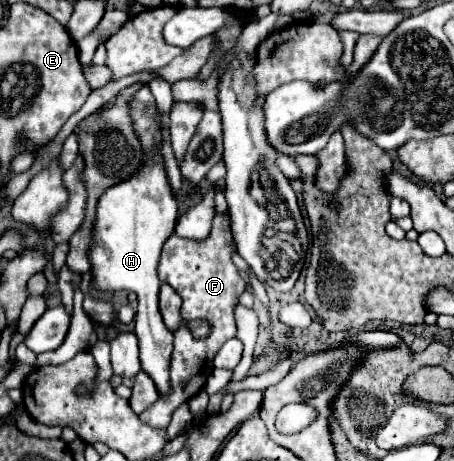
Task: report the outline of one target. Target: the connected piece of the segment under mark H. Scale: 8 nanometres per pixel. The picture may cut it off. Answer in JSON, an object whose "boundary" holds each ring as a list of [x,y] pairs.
{"boundary":[[[148,85],[136,93],[130,103],[130,115],[134,119],[140,141],[146,149],[148,163],[136,177],[122,181],[104,193],[98,201],[98,213],[94,223],[94,237],[90,247],[90,263],[94,271],[94,287],[102,291],[134,291],[138,295],[135,327],[133,332],[138,337],[142,369],[154,379],[160,393],[168,393],[168,357],[172,353],[172,333],[166,329],[160,311],[158,311],[158,261],[164,241],[174,233],[178,217],[178,201],[168,185],[166,167],[158,163],[158,109],[154,95]]]}

